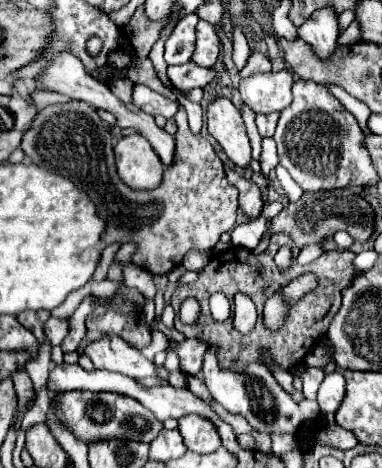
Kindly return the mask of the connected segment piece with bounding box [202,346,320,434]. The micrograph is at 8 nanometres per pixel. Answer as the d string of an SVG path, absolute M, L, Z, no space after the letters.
M208 346L206 354L204 354L202 380L208 386L208 390L216 402L220 402L228 412L242 414L250 422L250 426L254 426L256 430L266 432L266 434L274 434L274 432L294 434L304 420L310 420L310 418L318 416L318 412L320 412L318 404L314 400L302 400L300 404L296 404L292 400L292 396L276 382L276 378L270 374L270 370L260 362L248 364L248 368L244 368L242 372L232 372L232 370L222 368L218 362L216 346Z

